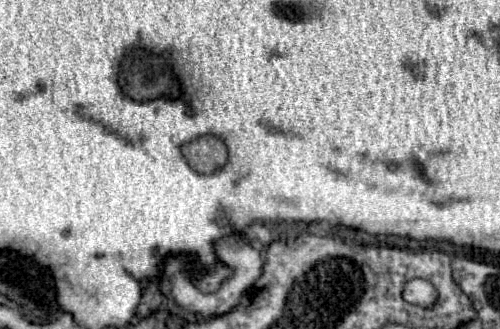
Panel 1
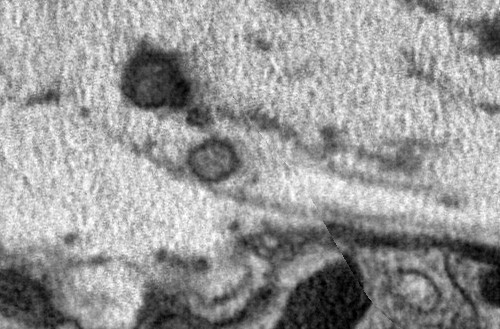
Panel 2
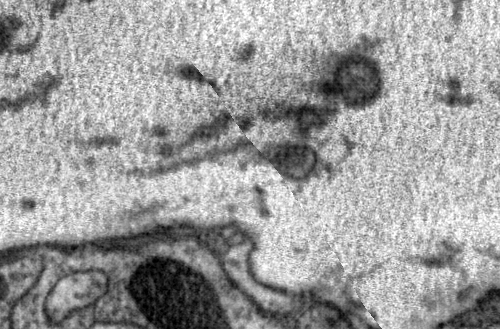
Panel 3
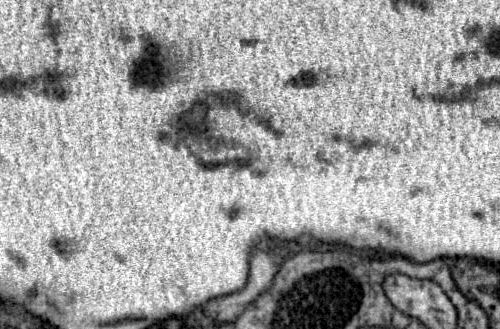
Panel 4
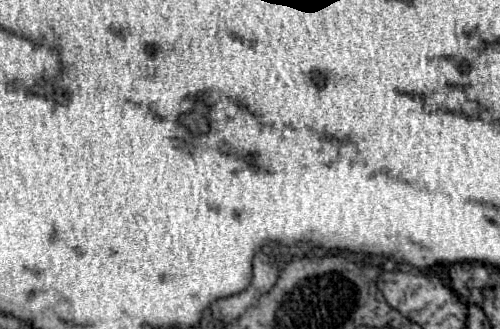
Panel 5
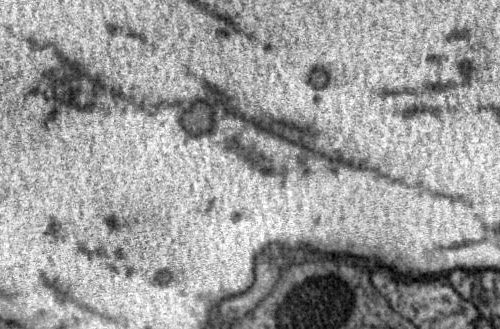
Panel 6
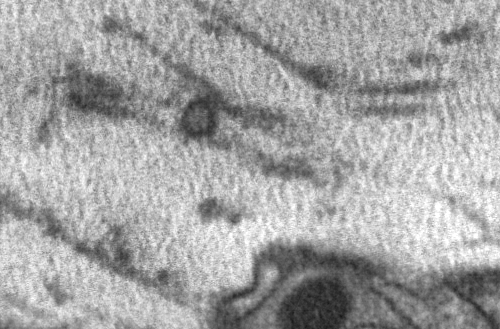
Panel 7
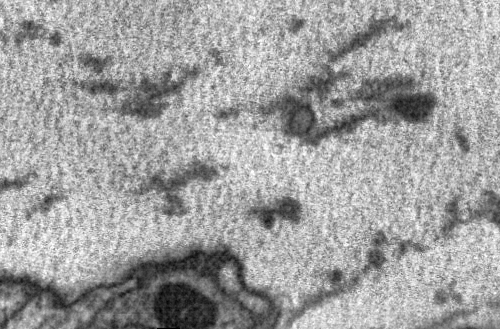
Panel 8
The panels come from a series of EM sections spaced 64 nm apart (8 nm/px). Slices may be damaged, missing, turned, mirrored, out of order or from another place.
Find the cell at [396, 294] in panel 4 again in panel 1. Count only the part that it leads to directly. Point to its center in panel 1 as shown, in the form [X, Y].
[419, 292]

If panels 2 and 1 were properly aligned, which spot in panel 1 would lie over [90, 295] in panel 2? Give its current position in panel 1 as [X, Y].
[85, 290]

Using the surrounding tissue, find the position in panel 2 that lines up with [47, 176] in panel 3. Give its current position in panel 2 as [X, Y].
[442, 177]

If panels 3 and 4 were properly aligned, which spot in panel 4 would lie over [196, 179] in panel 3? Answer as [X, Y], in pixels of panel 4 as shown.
[298, 185]

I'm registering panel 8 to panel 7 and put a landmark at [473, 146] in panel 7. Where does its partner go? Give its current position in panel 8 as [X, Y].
[26, 146]

